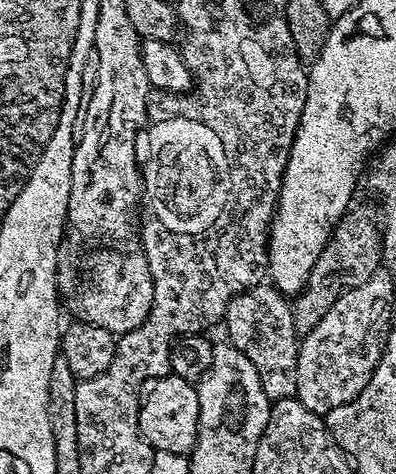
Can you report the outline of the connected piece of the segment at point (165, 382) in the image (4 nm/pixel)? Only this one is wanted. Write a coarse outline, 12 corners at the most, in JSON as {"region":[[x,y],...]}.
{"region":[[150,379],[139,428],[156,451],[190,456],[199,428],[196,384]]}

